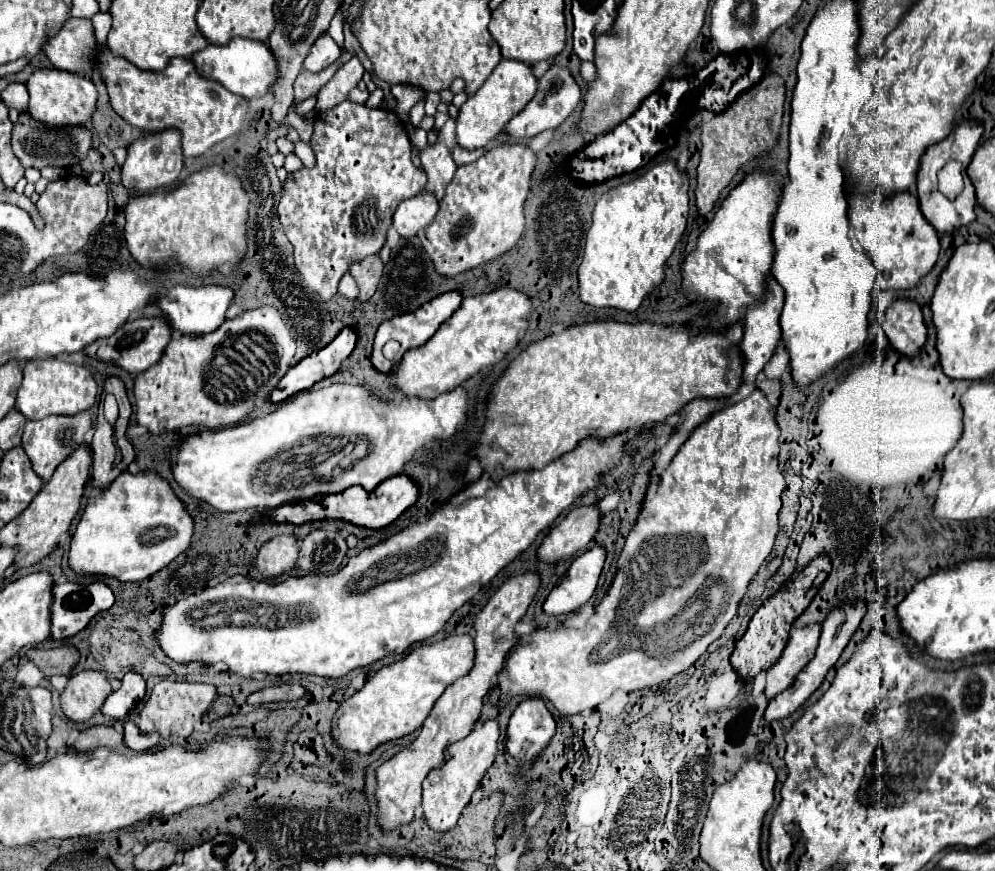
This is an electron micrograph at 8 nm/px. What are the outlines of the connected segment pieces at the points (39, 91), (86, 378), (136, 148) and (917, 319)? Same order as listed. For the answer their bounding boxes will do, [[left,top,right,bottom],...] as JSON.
[[27,68,97,128],[15,358,97,420],[121,130,183,194],[881,298,927,356]]

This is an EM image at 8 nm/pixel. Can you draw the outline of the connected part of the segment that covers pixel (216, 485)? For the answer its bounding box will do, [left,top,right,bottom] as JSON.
[173,328,467,512]

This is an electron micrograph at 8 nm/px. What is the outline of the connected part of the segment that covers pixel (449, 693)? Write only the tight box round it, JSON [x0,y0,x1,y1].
[377,572,541,830]

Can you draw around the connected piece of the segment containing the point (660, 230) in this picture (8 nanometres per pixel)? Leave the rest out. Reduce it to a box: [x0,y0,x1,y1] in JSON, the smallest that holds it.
[579,160,689,312]

